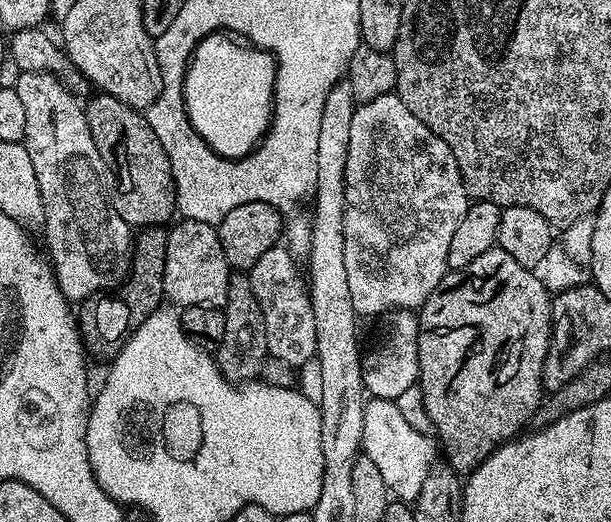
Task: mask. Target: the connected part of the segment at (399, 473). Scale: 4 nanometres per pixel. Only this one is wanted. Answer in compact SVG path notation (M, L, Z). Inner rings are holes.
M370 397L369 400L365 402L366 406L366 435L362 442L362 453L368 458L372 459L372 463L376 463L376 468L380 471L380 476L384 478L384 483L388 487L388 491L392 494L397 500L405 501L407 503L413 503L415 499L420 495L420 487L424 483L424 479L426 476L432 472L435 468L436 462L434 462L434 449L436 453L436 445L433 440L429 441L428 438L425 437L424 434L421 433L420 430L417 429L416 426L413 425L412 422L409 421L408 418L402 414L401 404L398 401L389 401L388 399L380 399L379 397Z

